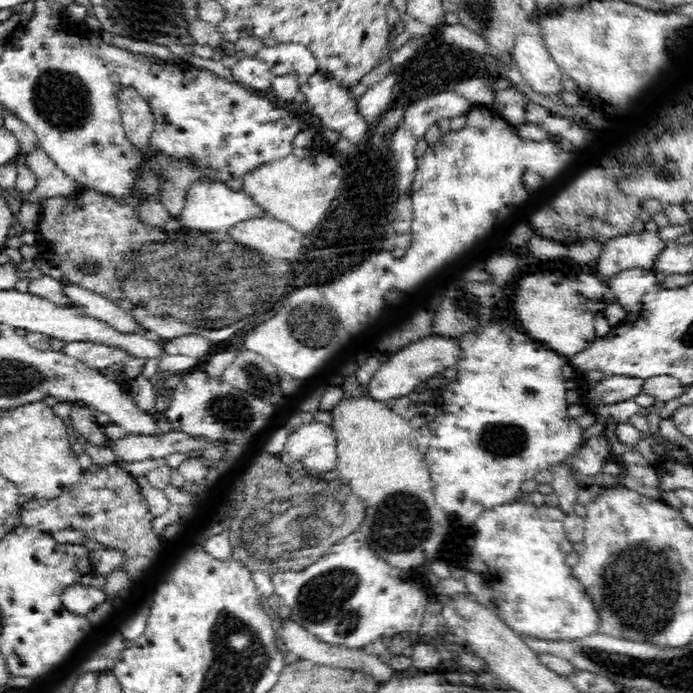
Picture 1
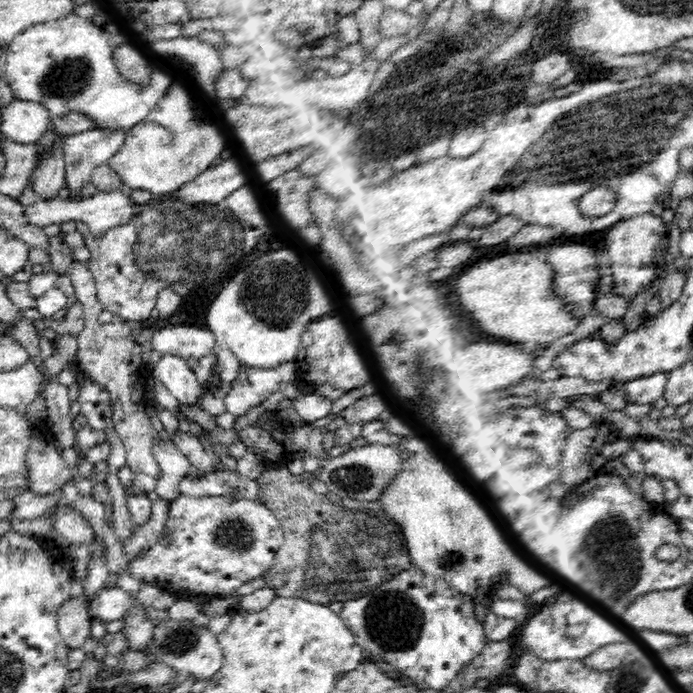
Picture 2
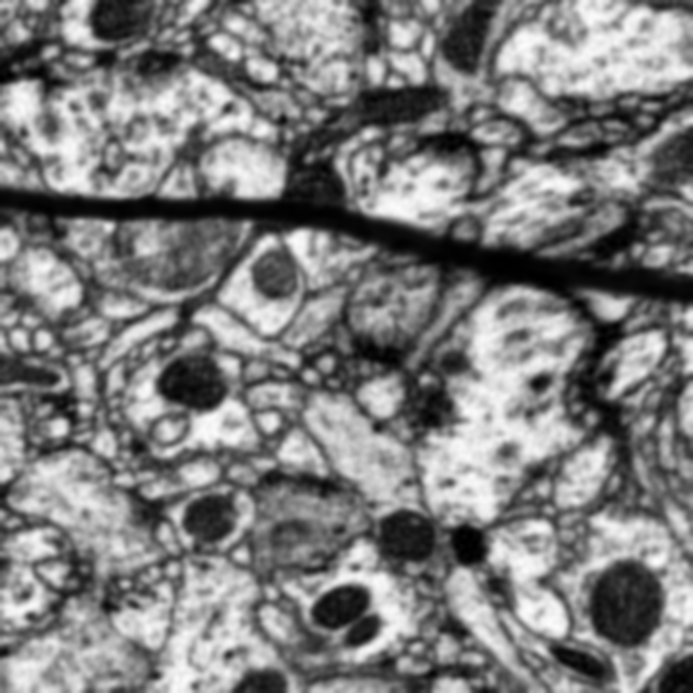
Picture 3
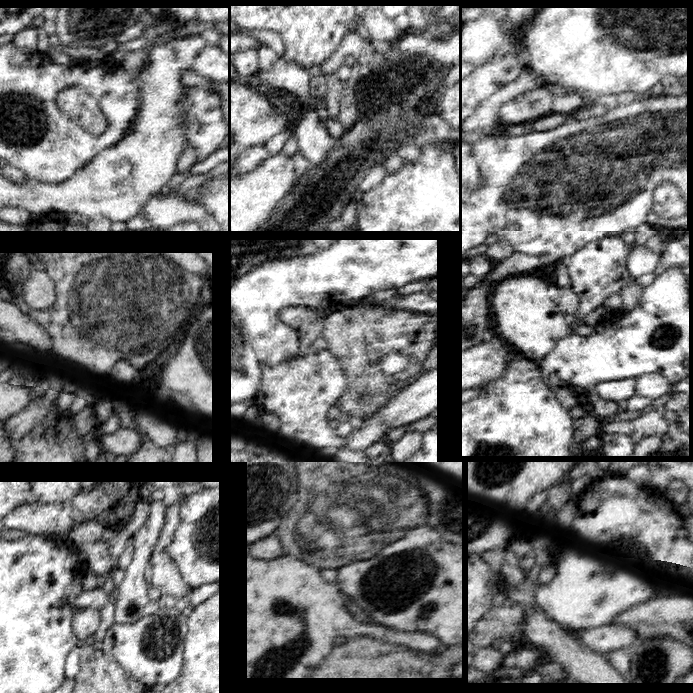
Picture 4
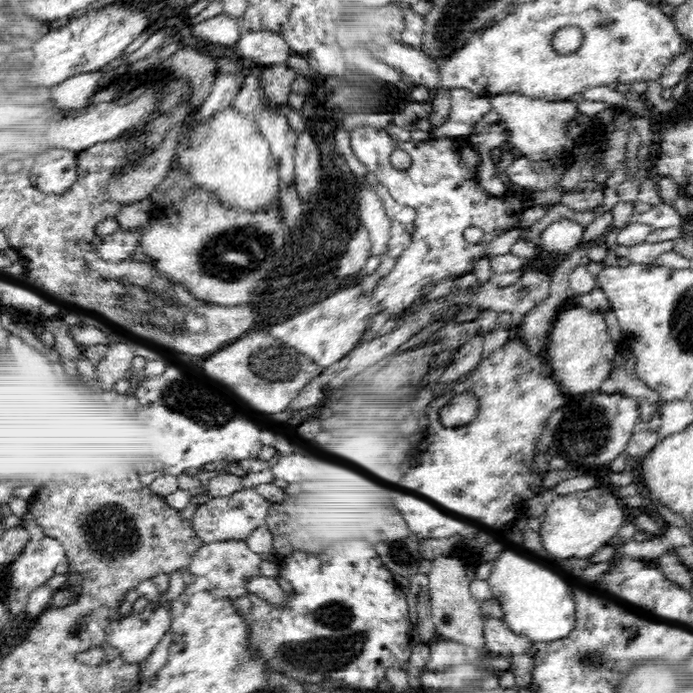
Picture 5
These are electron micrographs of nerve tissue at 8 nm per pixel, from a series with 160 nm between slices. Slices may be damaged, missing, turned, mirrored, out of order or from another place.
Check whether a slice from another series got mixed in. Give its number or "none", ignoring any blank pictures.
none

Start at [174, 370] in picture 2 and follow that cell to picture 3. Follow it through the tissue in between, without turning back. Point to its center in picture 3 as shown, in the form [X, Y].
[209, 386]

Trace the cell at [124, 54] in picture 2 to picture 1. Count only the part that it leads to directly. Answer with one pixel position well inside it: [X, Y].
[136, 115]

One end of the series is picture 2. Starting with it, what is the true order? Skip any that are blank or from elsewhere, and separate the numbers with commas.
2, 4, 1, 3, 5

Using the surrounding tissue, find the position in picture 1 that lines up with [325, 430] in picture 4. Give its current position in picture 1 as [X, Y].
[366, 367]

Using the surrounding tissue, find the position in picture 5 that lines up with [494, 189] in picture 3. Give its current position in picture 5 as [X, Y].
[506, 170]

